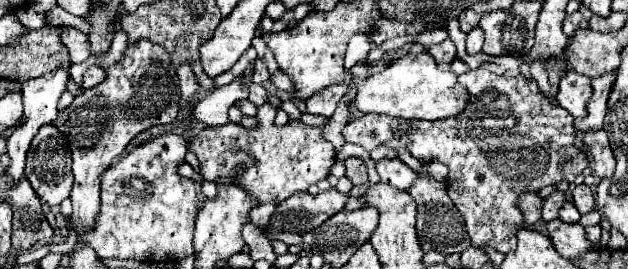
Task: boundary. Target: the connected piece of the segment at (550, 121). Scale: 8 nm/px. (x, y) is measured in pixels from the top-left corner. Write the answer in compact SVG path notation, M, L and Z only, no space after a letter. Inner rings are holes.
M479 67L467 71L465 75L459 75L457 81L467 89L469 95L467 109L463 109L459 117L449 117L439 121L419 121L419 119L403 121L403 119L391 119L383 115L363 115L349 121L343 127L343 137L349 143L357 143L365 147L367 151L373 151L381 145L393 151L405 147L419 161L435 159L447 165L449 167L447 191L455 207L463 215L467 233L471 237L471 245L479 249L491 247L501 253L509 253L515 249L517 245L515 235L523 227L523 215L519 213L519 205L517 205L519 195L525 191L539 191L563 179L573 181L587 167L587 159L581 153L581 149L575 147L573 117L563 107L559 107L553 101L553 97L541 93L535 79L525 79L523 75L507 79ZM567 157L571 157L573 161L559 167L559 159L567 159Z

